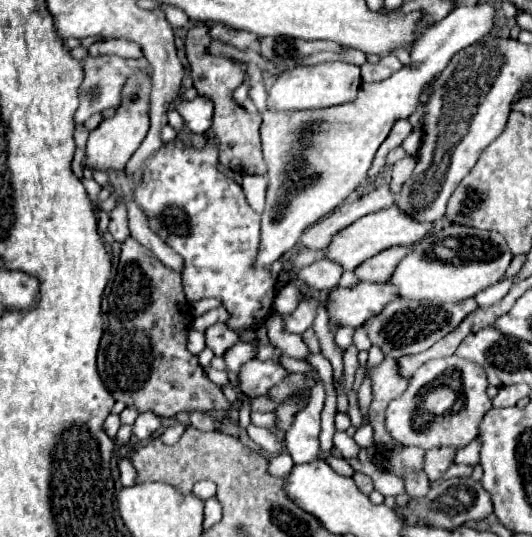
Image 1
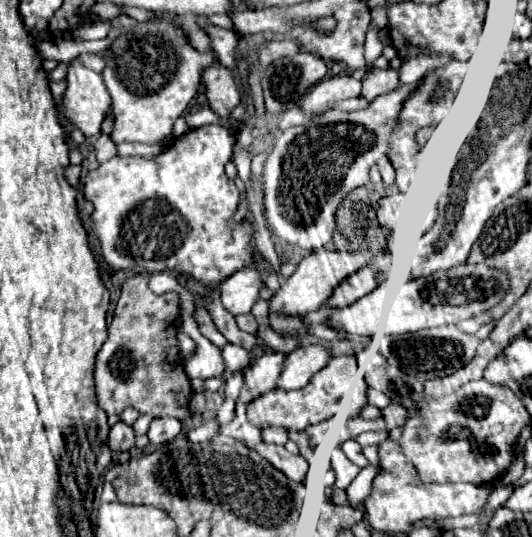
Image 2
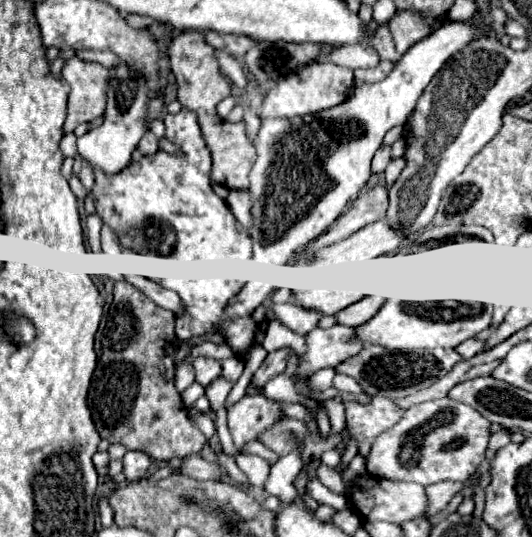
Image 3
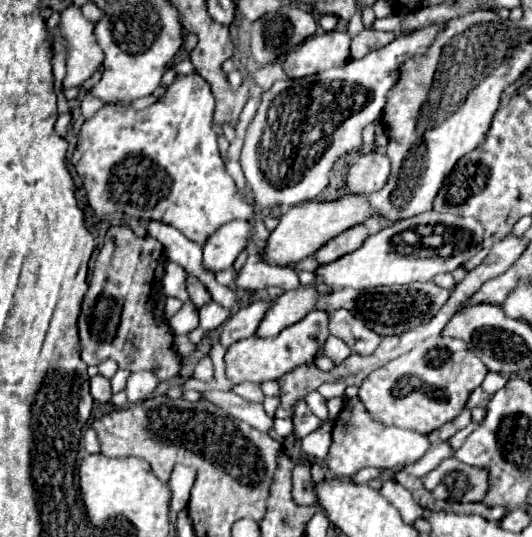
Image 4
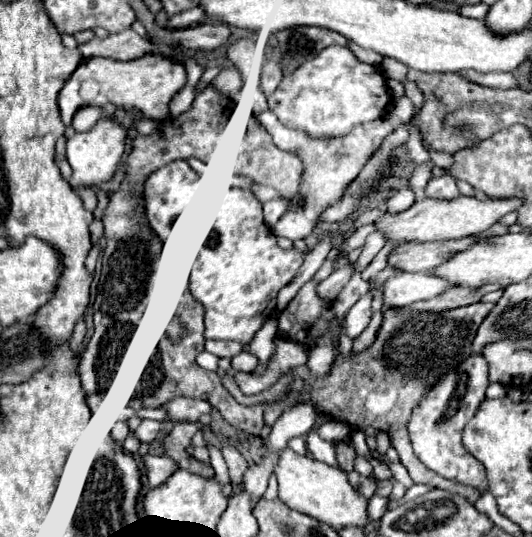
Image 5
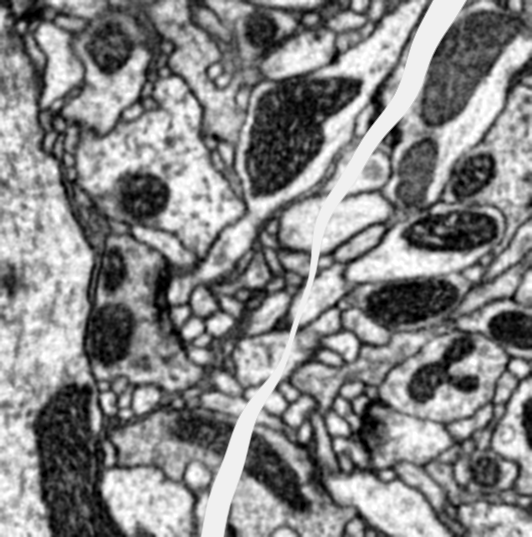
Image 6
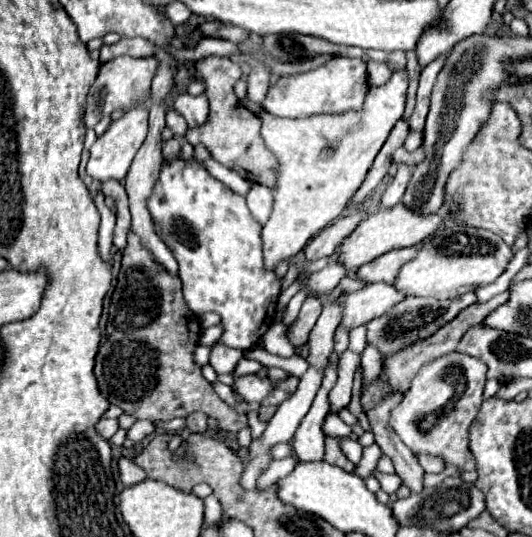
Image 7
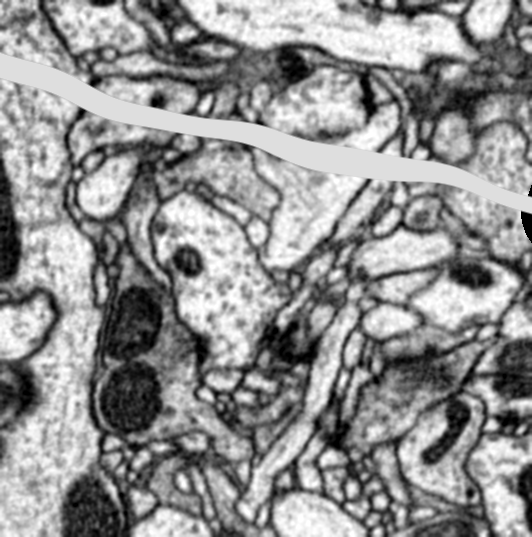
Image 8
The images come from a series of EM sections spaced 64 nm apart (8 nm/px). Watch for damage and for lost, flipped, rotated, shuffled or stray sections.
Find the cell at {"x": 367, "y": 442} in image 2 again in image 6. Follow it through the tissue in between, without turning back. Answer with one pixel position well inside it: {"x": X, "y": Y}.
{"x": 353, "y": 389}

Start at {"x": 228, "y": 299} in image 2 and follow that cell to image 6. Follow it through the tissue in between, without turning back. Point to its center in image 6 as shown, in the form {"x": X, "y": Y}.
{"x": 296, "y": 128}

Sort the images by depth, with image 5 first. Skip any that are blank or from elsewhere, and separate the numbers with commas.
5, 8, 7, 1, 3, 6, 4, 2

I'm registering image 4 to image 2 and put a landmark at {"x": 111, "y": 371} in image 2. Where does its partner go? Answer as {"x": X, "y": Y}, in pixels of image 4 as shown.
{"x": 91, "y": 323}

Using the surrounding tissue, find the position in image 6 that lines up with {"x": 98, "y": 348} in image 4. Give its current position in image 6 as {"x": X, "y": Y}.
{"x": 104, "y": 363}

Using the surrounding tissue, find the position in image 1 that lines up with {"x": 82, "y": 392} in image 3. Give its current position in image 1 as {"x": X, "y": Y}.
{"x": 91, "y": 359}

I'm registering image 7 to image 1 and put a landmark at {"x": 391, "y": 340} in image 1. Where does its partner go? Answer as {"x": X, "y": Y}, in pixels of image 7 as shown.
{"x": 385, "y": 342}

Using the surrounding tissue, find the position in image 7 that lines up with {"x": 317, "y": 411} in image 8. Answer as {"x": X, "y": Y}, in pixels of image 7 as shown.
{"x": 313, "y": 389}

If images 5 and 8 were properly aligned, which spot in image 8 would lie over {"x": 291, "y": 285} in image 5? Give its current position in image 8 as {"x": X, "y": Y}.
{"x": 287, "y": 309}

